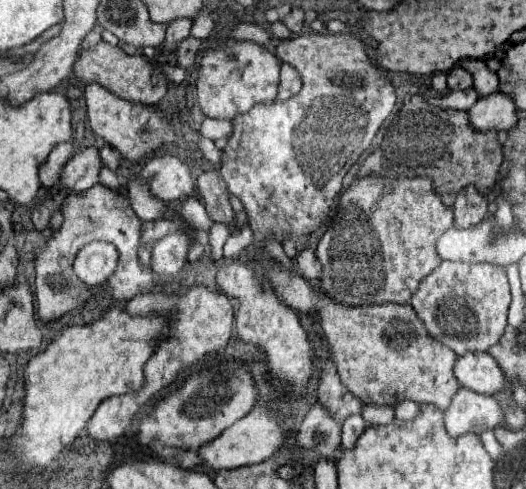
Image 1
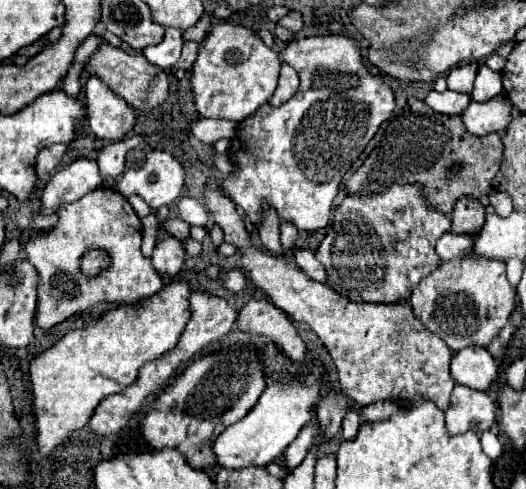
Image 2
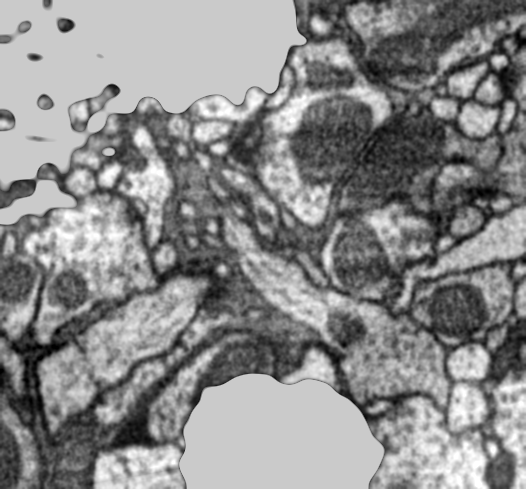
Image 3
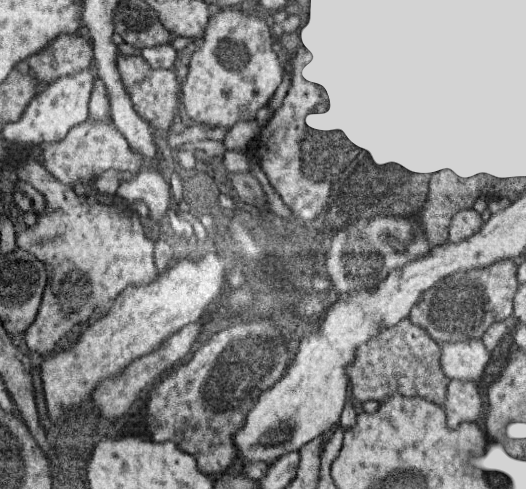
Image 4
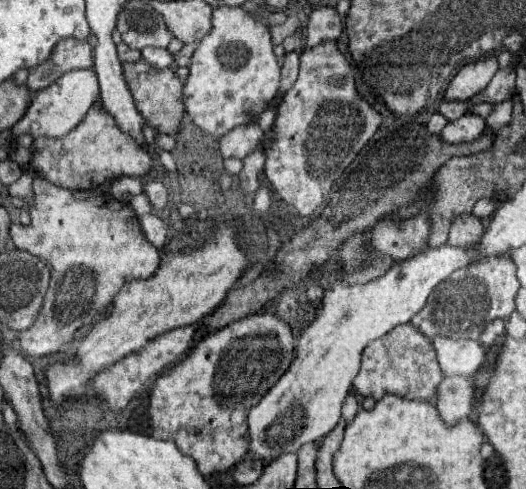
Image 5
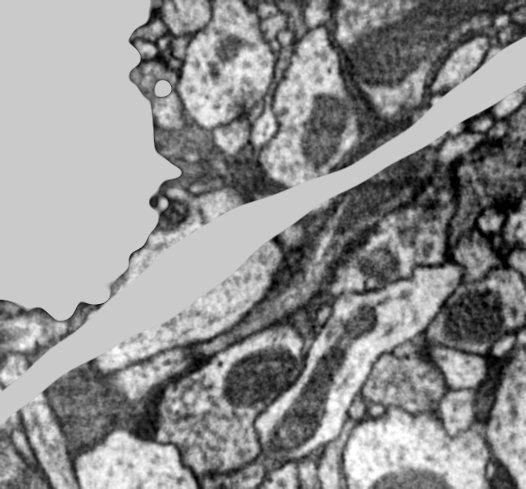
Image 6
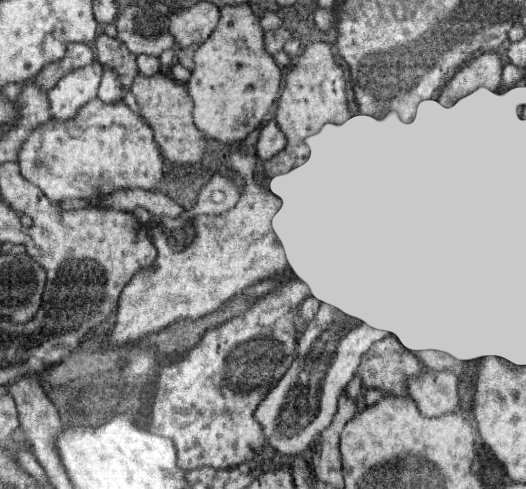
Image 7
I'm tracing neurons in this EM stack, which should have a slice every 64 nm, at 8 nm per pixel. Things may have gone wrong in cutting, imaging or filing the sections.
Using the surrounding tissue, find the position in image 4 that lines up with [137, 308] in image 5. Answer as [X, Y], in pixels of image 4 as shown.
[137, 308]

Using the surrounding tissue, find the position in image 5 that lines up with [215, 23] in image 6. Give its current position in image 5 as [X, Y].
[221, 31]

